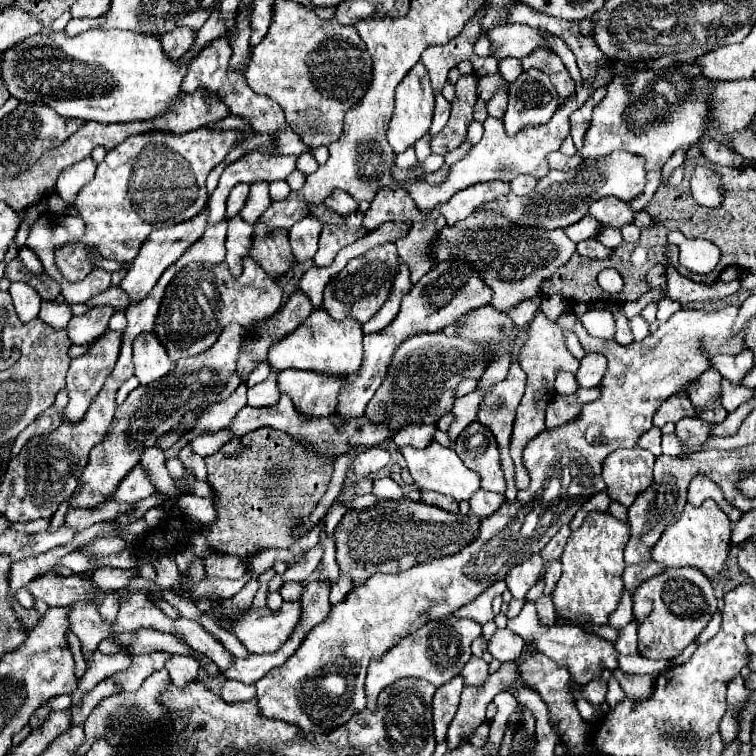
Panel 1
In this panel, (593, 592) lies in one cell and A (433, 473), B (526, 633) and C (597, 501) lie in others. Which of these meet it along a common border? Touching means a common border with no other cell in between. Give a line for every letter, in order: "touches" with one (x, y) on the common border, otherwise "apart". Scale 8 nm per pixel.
A: apart
B: touches (579, 626)
C: touches (587, 515)

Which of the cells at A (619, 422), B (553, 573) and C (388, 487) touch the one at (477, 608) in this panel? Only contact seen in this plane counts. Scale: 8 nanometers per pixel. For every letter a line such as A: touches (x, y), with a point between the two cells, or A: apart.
A: touches (478, 596)
B: apart
C: apart

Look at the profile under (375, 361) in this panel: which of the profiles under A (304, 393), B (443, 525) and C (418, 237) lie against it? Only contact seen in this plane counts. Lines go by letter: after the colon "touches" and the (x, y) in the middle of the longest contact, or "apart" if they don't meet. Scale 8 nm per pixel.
A: touches (337, 396)
B: apart
C: touches (424, 274)

